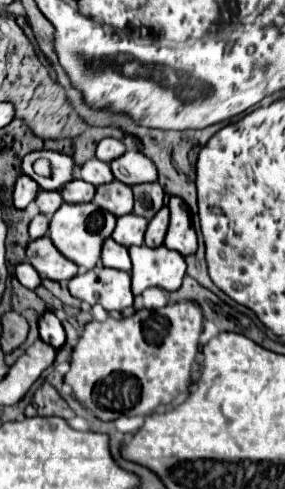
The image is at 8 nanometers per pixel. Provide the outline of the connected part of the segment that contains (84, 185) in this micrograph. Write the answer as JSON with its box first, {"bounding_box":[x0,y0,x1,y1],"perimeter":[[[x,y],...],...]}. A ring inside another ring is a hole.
{"bounding_box":[60,180,96,204],"perimeter":[[[72,180],[68,182],[60,194],[64,198],[64,202],[72,202],[72,204],[80,204],[80,202],[92,202],[96,188],[84,180]]]}

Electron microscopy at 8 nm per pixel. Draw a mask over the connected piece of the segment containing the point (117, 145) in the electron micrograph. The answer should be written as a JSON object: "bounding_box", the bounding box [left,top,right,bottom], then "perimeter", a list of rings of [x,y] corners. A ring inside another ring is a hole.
{"bounding_box":[96,138,126,162],"perimeter":[[[104,138],[96,146],[96,158],[100,158],[102,162],[112,162],[118,156],[122,156],[124,152],[126,152],[124,144],[120,140],[116,140],[116,138]]]}

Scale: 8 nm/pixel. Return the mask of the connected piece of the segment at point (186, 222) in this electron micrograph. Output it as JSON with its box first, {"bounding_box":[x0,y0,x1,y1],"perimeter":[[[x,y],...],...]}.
{"bounding_box":[164,196,198,256],"perimeter":[[[170,196],[168,208],[170,208],[170,226],[166,232],[164,246],[180,252],[182,256],[194,254],[198,248],[198,240],[184,200],[180,200],[178,196]]]}

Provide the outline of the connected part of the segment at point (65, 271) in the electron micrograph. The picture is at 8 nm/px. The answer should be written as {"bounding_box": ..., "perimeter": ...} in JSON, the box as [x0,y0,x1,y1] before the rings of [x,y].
{"bounding_box":[26,236,78,282],"perimeter":[[[48,236],[30,242],[26,248],[26,256],[28,256],[28,262],[40,272],[42,278],[50,278],[54,282],[70,280],[78,272],[78,266],[72,264],[68,258],[64,258],[54,248]]]}

